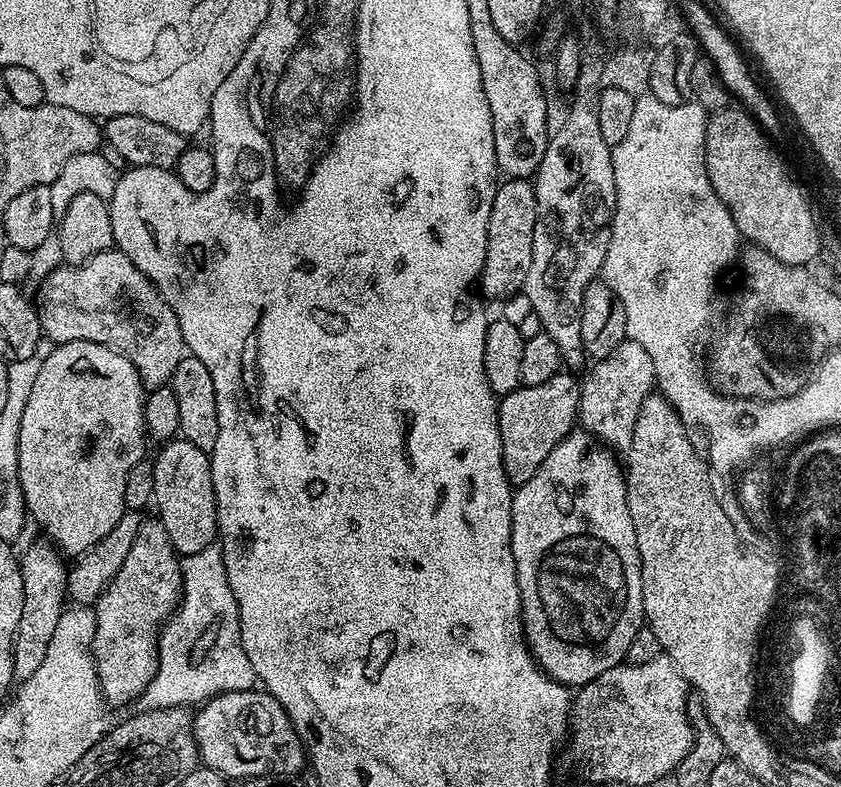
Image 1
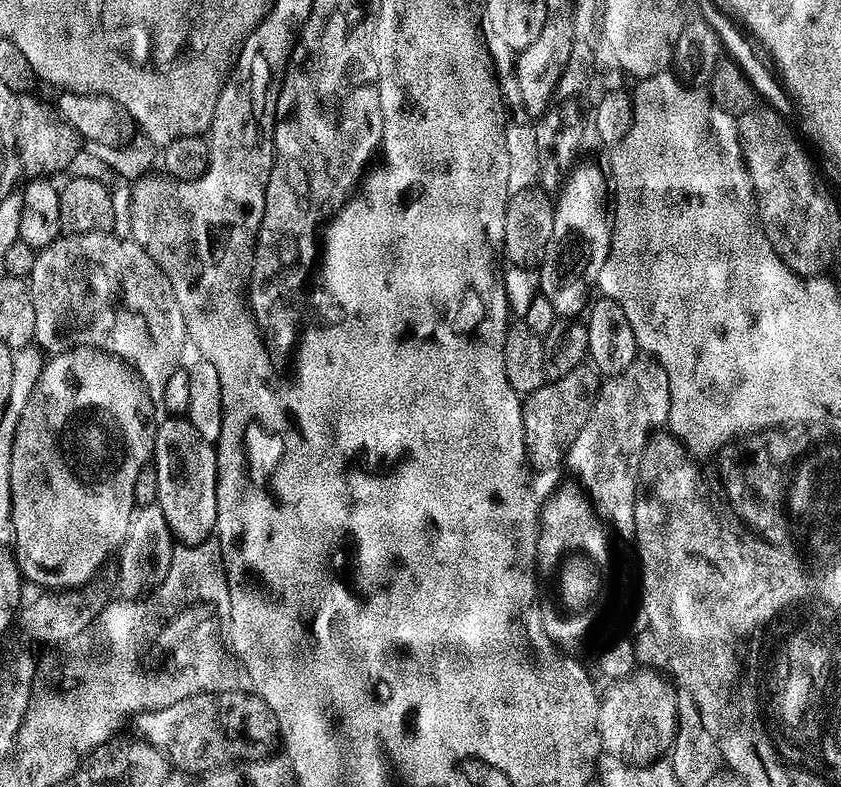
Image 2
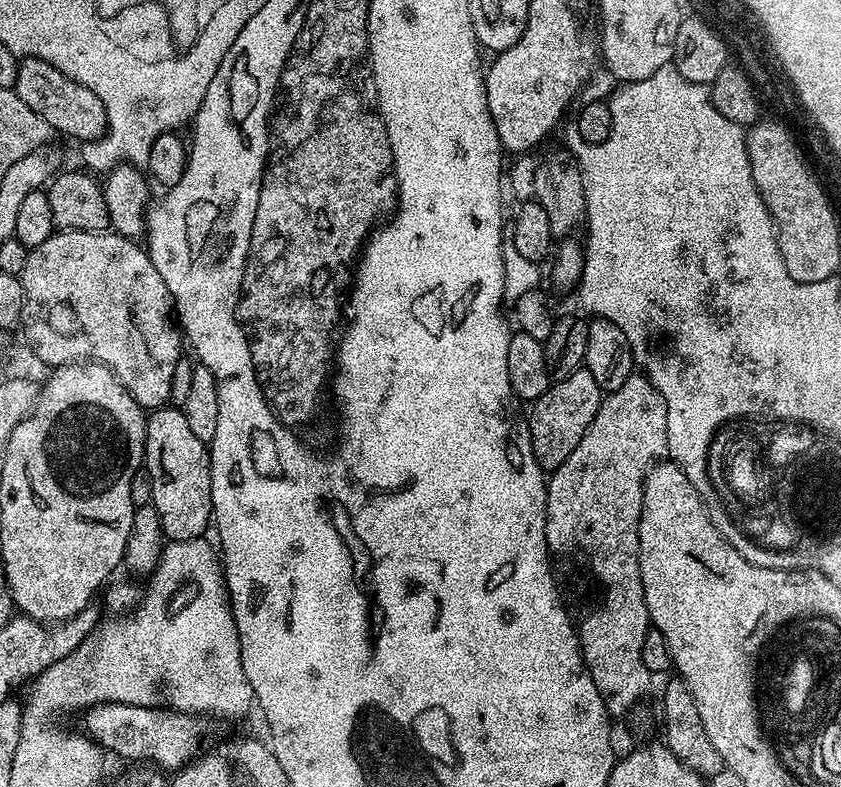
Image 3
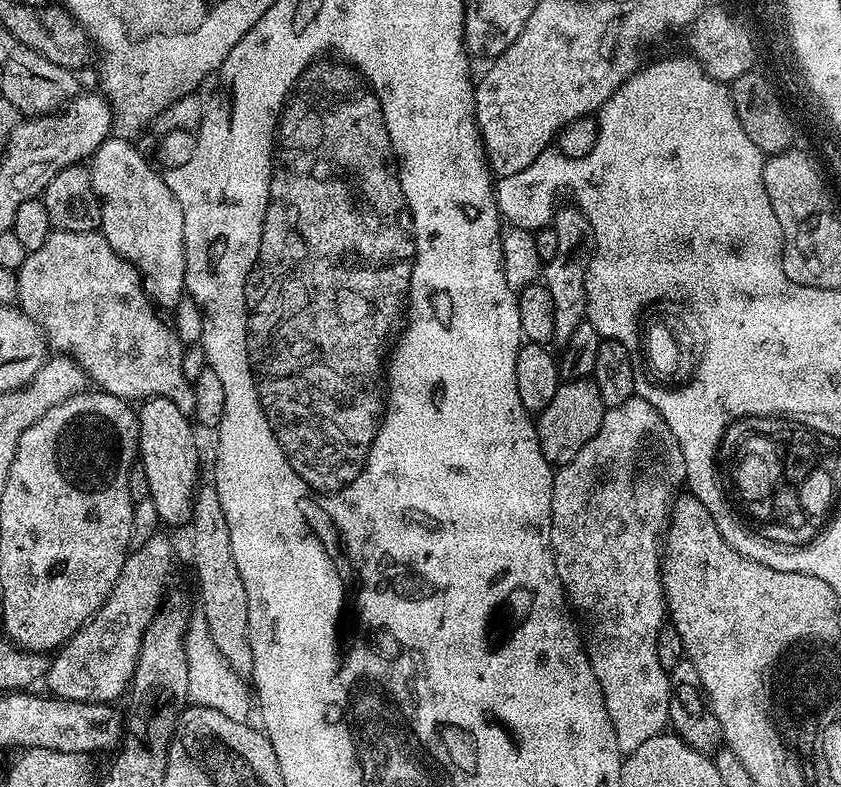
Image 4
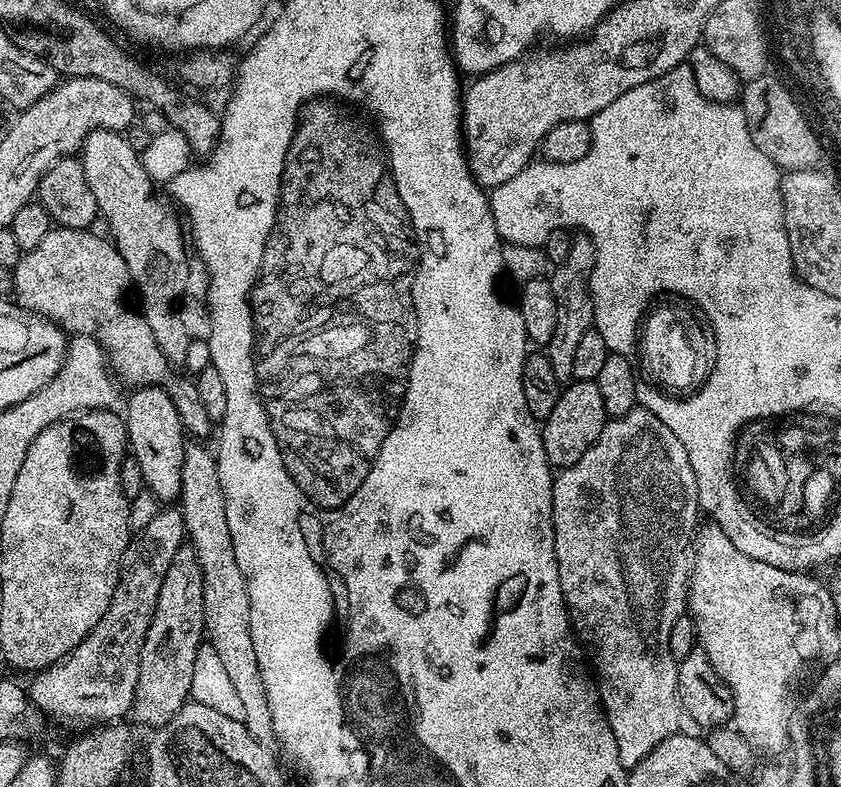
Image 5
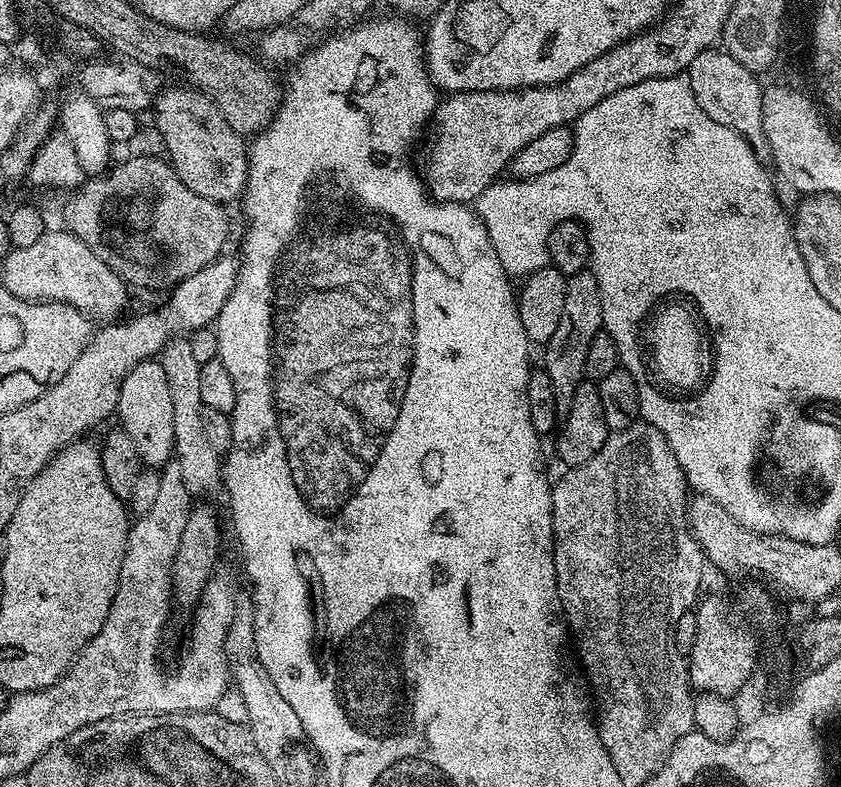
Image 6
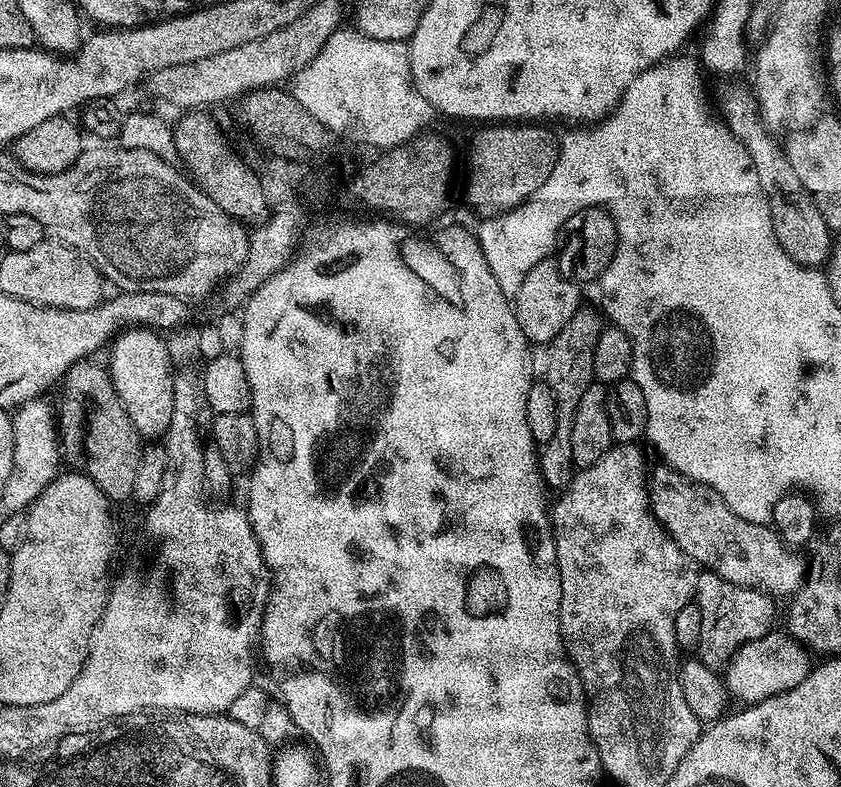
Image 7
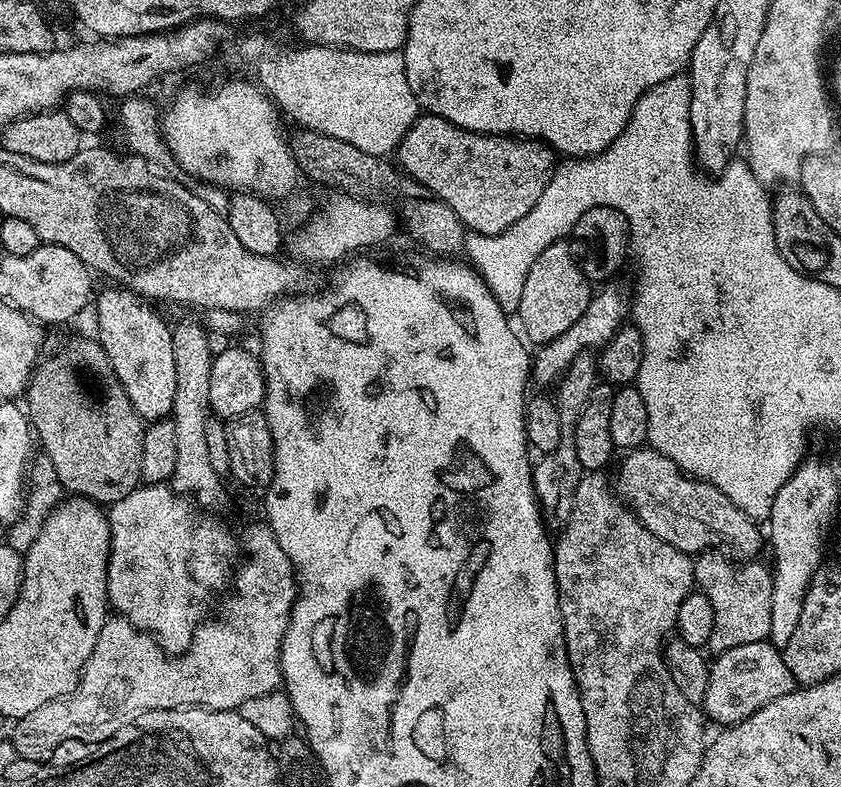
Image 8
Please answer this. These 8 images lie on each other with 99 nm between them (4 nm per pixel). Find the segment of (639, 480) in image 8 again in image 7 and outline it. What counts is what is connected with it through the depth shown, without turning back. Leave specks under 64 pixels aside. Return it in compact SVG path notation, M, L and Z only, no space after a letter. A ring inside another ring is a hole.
M653 467L650 472L648 502L652 505L652 512L666 528L668 535L692 559L693 563L703 569L716 572L719 577L741 588L767 592L774 598L781 598L780 596L788 598L795 595L807 577L808 562L797 553L799 552L797 549L782 539L778 530L768 524L752 523L739 518L712 488L687 480L673 468L659 467Z

